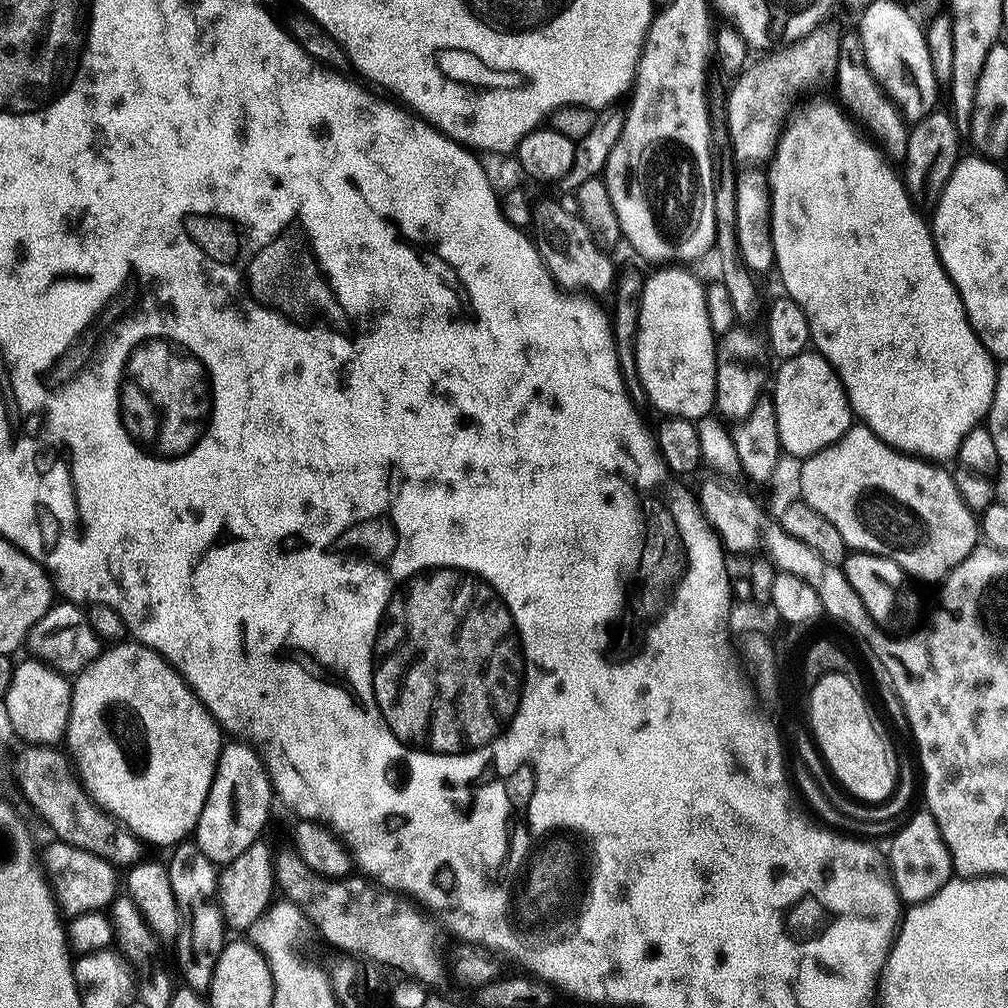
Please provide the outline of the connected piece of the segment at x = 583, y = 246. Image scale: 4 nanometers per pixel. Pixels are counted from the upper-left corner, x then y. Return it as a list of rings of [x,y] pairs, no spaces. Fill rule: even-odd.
[[[556,200],[535,201],[532,209],[530,232],[544,265],[548,267],[548,273],[566,290],[583,290],[588,294],[611,293],[617,265],[612,265],[608,257],[611,255],[600,248],[579,215],[569,212]]]

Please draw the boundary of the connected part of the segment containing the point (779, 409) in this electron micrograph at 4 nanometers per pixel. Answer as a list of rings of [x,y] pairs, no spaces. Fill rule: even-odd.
[[[805,350],[779,367],[770,397],[776,411],[781,449],[792,456],[807,458],[838,442],[853,427],[854,417],[846,390],[828,359],[815,350]]]

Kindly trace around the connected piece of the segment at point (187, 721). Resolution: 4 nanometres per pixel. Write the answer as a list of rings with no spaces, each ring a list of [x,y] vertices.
[[[116,642],[105,647],[75,677],[66,733],[67,751],[80,783],[99,808],[149,845],[176,846],[196,831],[202,806],[214,782],[222,729],[164,657],[139,642],[128,643]]]

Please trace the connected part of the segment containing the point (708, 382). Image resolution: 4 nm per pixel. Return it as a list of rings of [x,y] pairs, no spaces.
[[[664,266],[653,276],[649,275],[644,282],[642,290],[642,298],[640,299],[640,317],[638,318],[638,326],[636,327],[636,376],[642,382],[644,394],[647,403],[652,403],[654,407],[664,416],[681,416],[687,420],[697,422],[709,415],[716,408],[716,362],[718,359],[718,336],[712,331],[710,326],[710,318],[706,310],[706,300],[704,298],[705,285],[699,284],[684,266]]]

